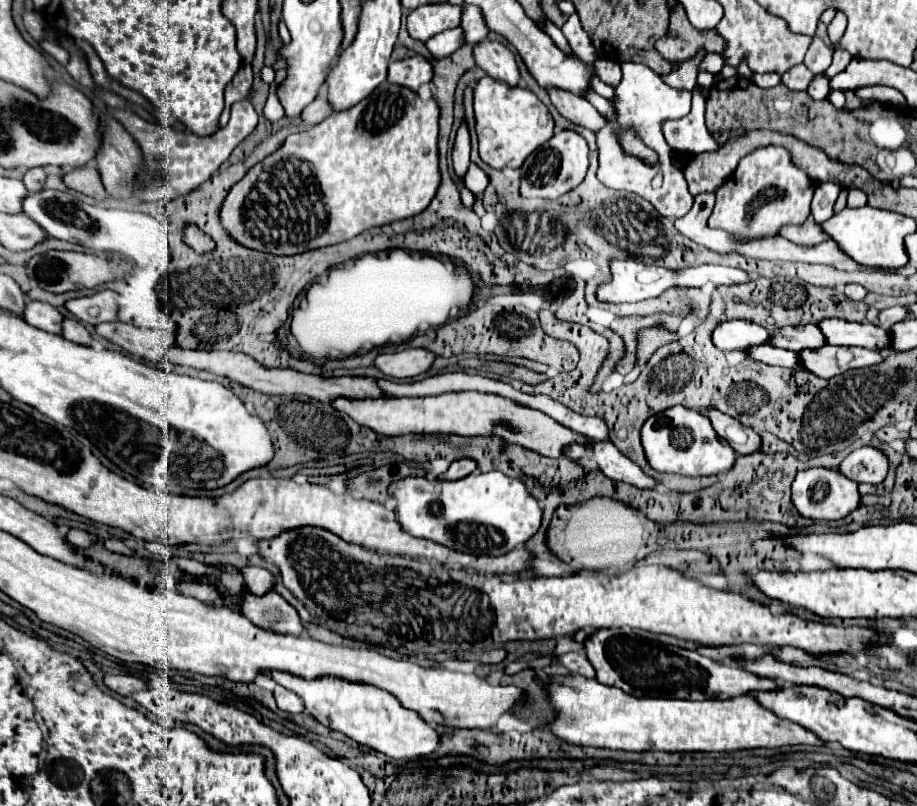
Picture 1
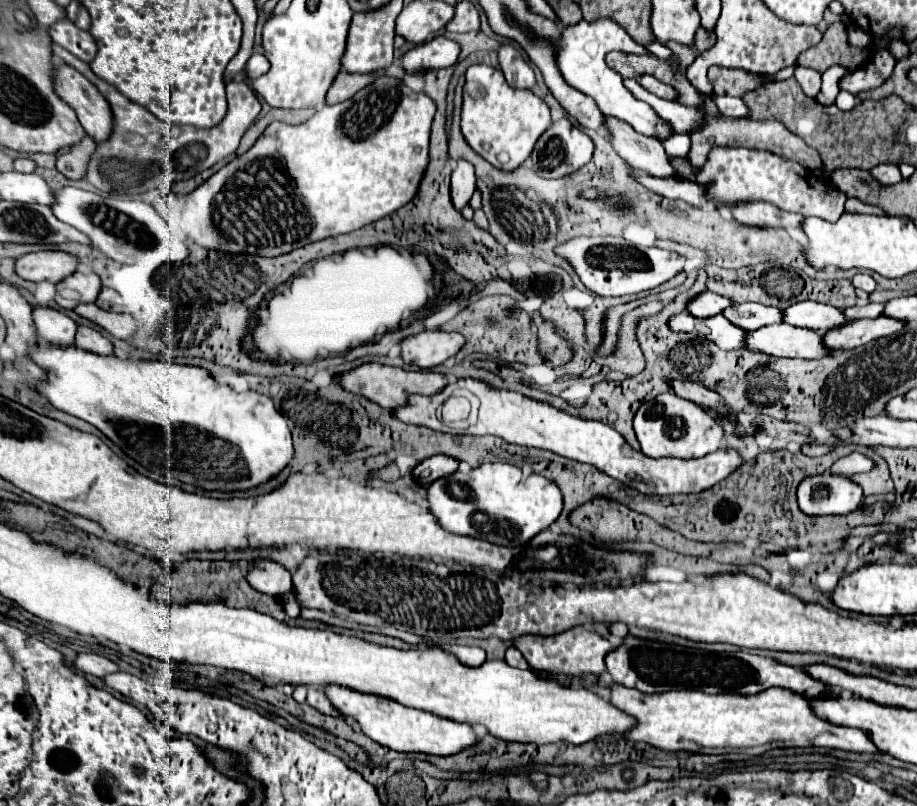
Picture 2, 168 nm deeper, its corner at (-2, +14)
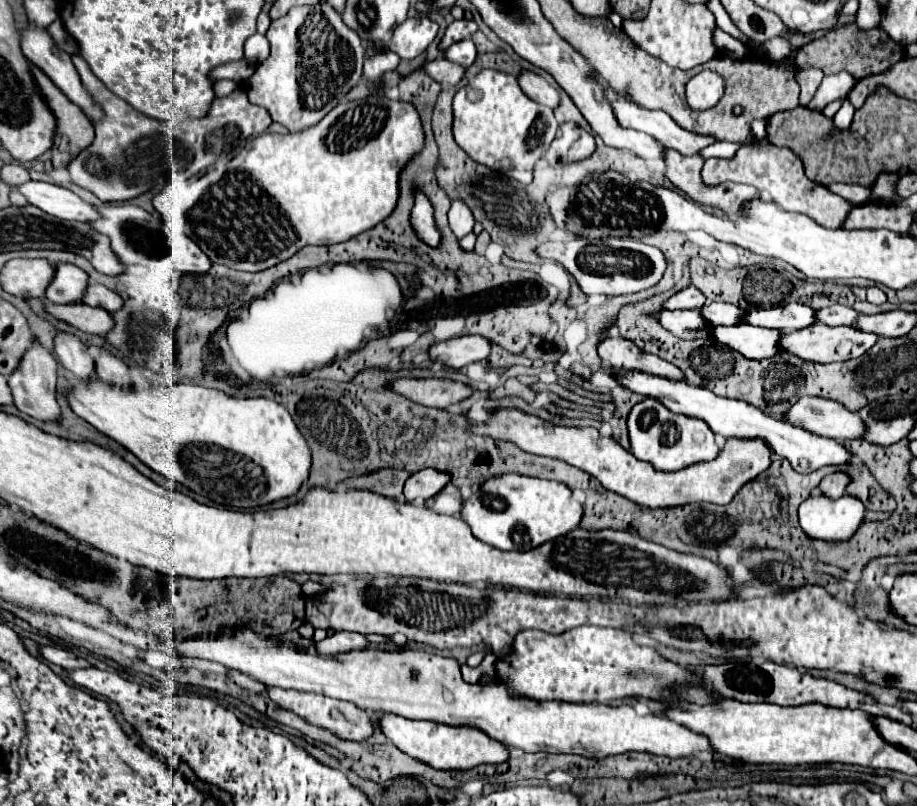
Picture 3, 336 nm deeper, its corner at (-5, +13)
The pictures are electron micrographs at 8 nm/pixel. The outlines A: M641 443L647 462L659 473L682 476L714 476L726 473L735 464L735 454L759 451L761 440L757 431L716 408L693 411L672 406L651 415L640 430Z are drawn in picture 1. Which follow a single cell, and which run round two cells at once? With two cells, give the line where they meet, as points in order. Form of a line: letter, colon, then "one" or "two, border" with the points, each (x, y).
A: two, border (699, 412), (710, 422), (714, 431), (735, 453)

